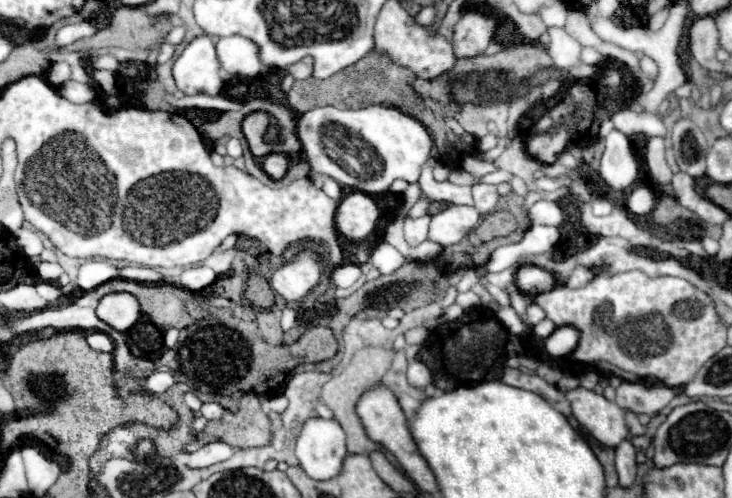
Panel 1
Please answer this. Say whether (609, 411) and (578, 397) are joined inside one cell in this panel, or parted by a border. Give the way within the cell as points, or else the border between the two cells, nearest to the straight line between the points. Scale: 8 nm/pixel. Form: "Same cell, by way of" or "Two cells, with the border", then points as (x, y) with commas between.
Same cell, by way of (595, 405)

